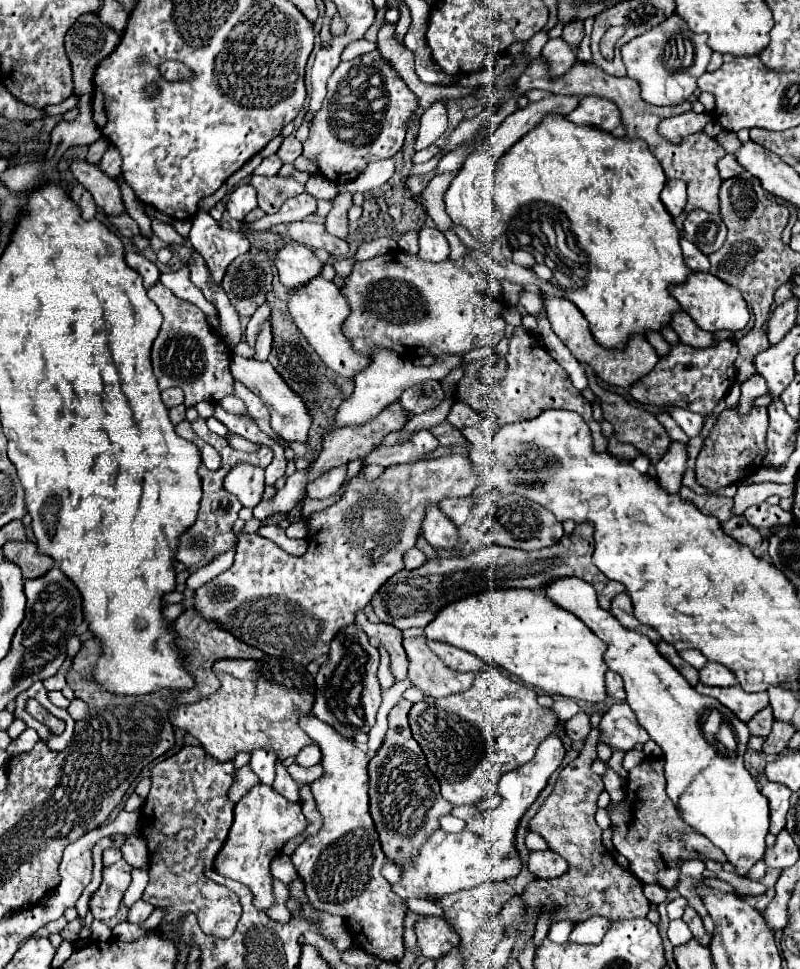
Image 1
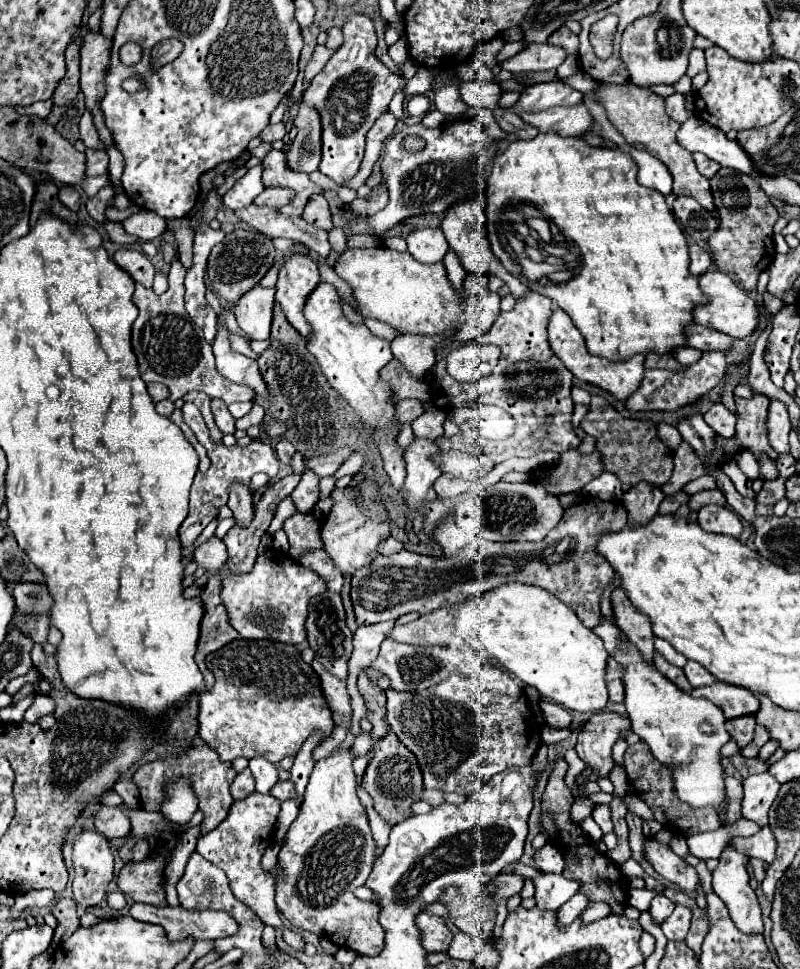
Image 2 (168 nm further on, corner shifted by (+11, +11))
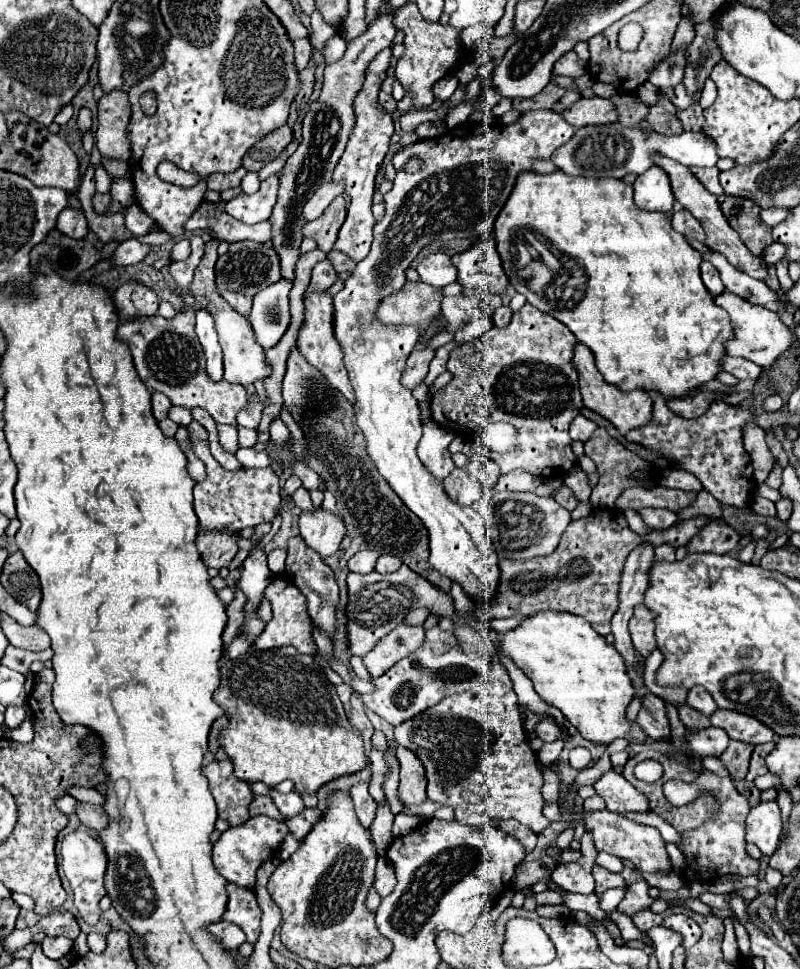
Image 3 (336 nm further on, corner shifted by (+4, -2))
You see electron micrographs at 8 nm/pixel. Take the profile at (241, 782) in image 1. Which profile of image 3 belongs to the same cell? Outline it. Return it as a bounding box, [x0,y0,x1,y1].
[249,795,285,819]

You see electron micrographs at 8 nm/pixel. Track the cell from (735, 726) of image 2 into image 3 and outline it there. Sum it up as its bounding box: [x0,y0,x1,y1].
[721,741,753,779]

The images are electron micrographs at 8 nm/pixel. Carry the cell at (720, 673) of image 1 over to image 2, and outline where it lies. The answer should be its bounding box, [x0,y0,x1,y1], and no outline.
[684,662,716,688]

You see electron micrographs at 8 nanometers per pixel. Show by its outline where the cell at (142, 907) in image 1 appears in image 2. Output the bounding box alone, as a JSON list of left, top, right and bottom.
[130,904,238,942]

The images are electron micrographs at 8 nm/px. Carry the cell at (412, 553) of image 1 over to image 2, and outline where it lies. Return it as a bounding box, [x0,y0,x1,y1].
[378,536,404,556]

